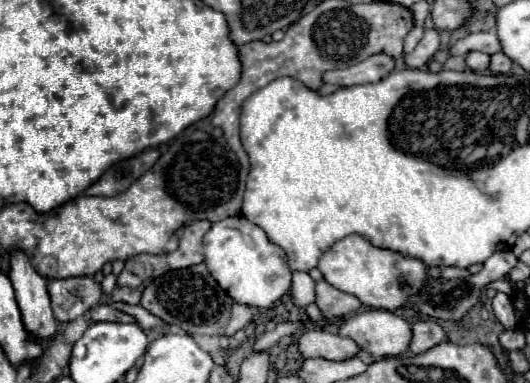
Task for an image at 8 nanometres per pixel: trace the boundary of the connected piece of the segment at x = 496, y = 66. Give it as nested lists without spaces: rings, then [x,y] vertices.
[[[497,52],[497,54],[491,56],[491,66],[489,66],[491,72],[495,72],[495,74],[509,74],[511,66],[513,66],[513,62],[503,52]]]

